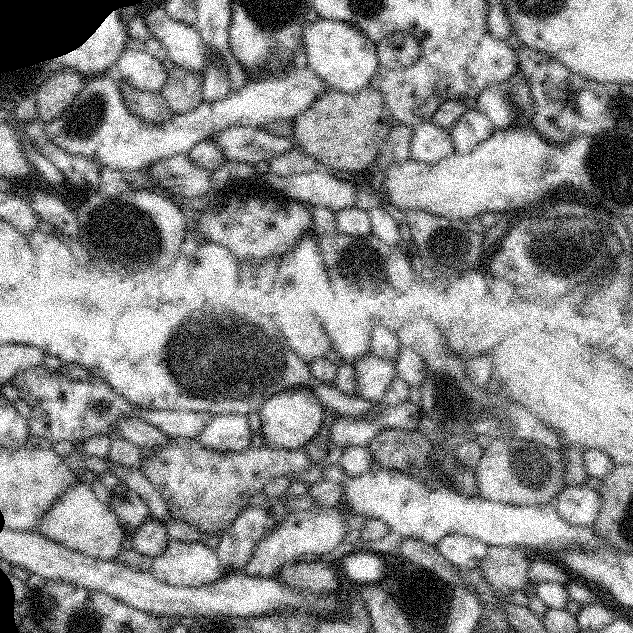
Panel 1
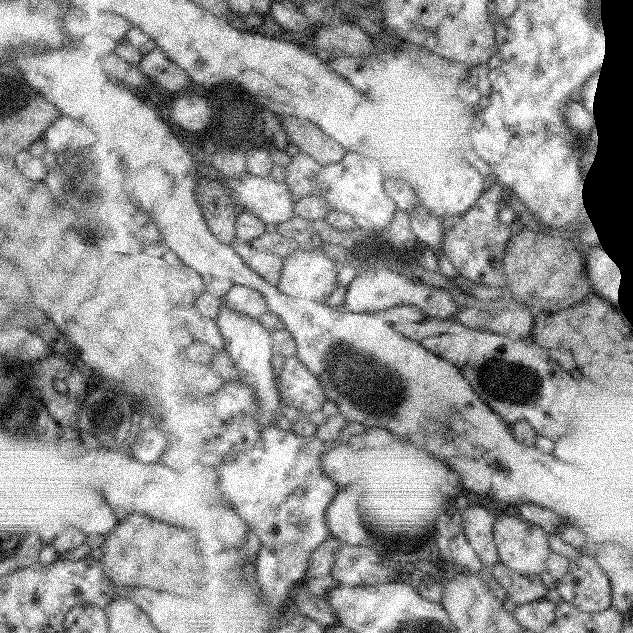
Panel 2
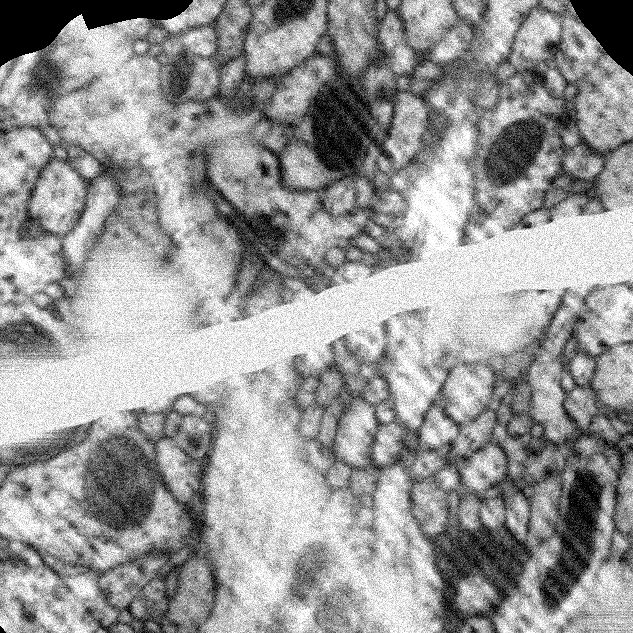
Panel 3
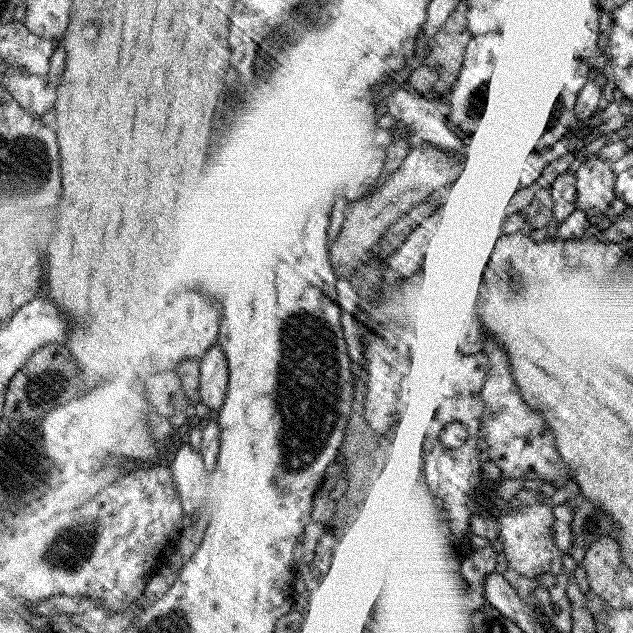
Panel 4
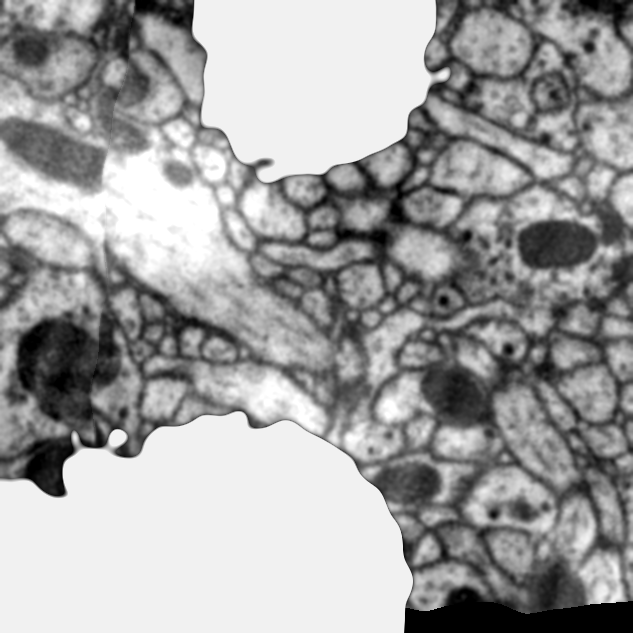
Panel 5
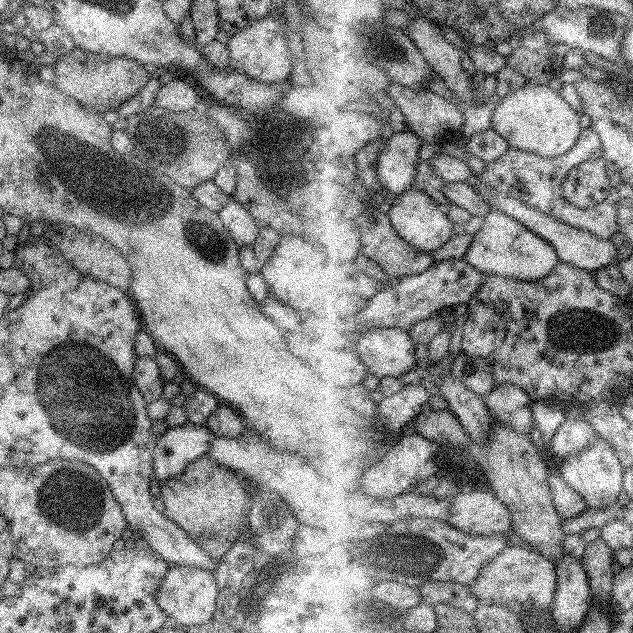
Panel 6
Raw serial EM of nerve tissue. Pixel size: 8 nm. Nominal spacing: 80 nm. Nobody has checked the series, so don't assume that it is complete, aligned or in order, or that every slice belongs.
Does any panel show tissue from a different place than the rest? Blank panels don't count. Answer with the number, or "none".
4

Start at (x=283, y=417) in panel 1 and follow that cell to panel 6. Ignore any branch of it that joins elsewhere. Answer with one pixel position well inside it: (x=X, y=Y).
(x=422, y=222)

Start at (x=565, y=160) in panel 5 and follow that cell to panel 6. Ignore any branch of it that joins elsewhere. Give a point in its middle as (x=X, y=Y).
(x=575, y=247)

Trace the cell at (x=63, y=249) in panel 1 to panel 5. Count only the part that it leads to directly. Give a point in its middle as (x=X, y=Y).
(x=563, y=414)

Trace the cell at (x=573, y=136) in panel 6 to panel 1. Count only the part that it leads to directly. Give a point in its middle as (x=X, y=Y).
(x=189, y=564)

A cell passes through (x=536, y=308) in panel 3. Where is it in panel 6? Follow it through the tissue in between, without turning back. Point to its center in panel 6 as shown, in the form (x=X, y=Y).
(x=504, y=248)

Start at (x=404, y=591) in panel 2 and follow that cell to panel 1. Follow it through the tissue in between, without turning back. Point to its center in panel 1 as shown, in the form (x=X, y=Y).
(x=97, y=126)

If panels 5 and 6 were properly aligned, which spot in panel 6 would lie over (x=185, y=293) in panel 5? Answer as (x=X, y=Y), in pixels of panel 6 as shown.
(x=204, y=360)

